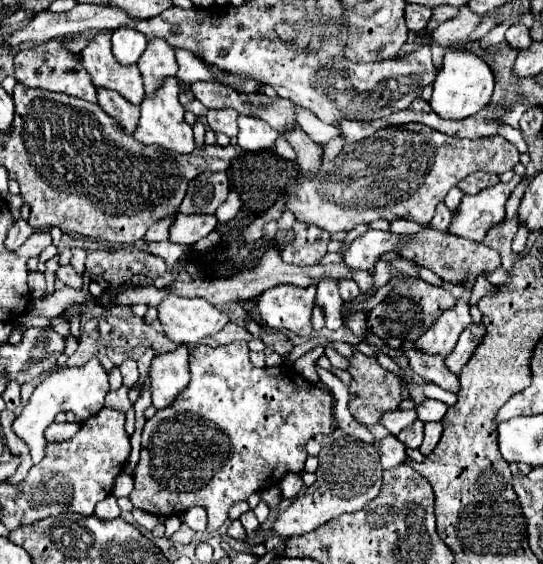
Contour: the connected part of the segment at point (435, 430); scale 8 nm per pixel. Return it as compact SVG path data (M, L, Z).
M427 422L425 424L425 438L423 438L423 444L419 448L423 456L429 456L433 452L433 448L437 446L437 442L441 438L441 432L443 432L441 422Z

